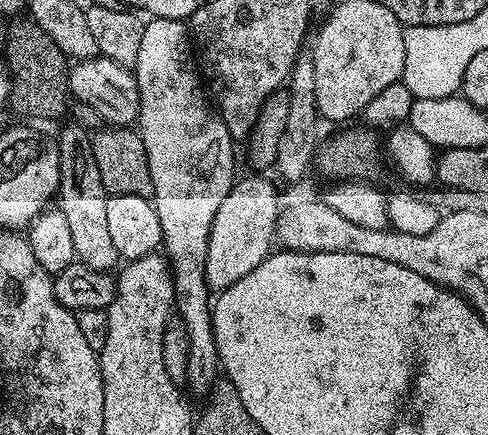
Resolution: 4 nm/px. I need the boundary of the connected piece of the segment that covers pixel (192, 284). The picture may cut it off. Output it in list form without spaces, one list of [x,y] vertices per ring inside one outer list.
[[[157,16],[144,23],[141,47],[133,65],[139,91],[137,131],[145,146],[157,218],[161,218],[161,248],[171,266],[177,316],[188,334],[185,384],[203,398],[211,391],[220,371],[219,351],[211,329],[213,292],[206,282],[203,263],[213,218],[217,218],[217,210],[225,202],[225,194],[229,194],[237,173],[234,172],[236,145],[201,87],[196,64],[189,28],[183,20]]]

